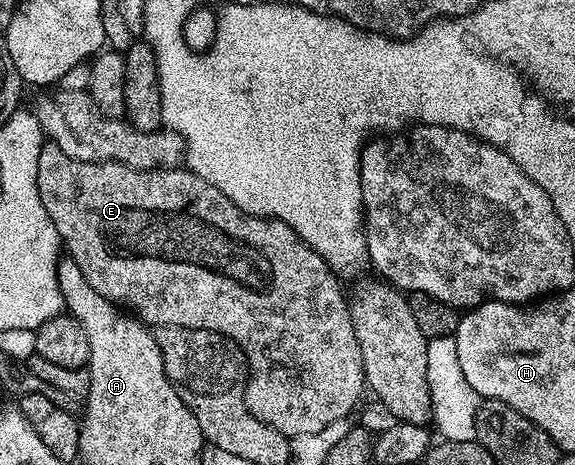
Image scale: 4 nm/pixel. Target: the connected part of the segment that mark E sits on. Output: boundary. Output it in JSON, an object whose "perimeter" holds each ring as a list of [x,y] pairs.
{"perimeter":[[[48,141],[42,142],[41,144],[39,169],[37,170],[37,188],[39,189],[39,197],[43,201],[43,209],[47,209],[47,217],[51,217],[51,222],[55,224],[55,229],[59,233],[68,258],[73,259],[75,265],[79,265],[79,269],[83,269],[83,277],[87,277],[87,281],[91,281],[91,289],[95,289],[95,293],[107,297],[112,303],[117,304],[117,306],[122,309],[128,309],[136,318],[140,319],[142,323],[152,325],[154,328],[186,327],[187,329],[214,331],[217,335],[225,336],[230,344],[240,347],[241,353],[245,356],[245,361],[249,365],[249,380],[245,386],[245,404],[256,419],[263,421],[263,425],[267,425],[271,429],[279,429],[279,433],[292,437],[295,435],[306,435],[307,433],[319,433],[319,429],[324,429],[326,425],[331,425],[331,421],[339,421],[340,419],[348,420],[350,418],[349,414],[352,413],[353,406],[360,401],[361,394],[366,394],[367,384],[365,382],[365,370],[363,369],[363,357],[359,349],[359,341],[355,337],[355,325],[351,321],[351,313],[349,312],[349,299],[347,298],[346,292],[345,295],[341,292],[340,281],[342,282],[342,280],[339,278],[338,272],[329,268],[323,261],[323,257],[319,257],[319,253],[315,253],[315,249],[311,249],[297,236],[295,229],[291,229],[286,223],[278,219],[260,219],[257,215],[245,214],[245,212],[240,211],[231,200],[227,197],[223,197],[223,193],[219,193],[219,189],[215,189],[215,185],[203,181],[203,177],[199,177],[194,171],[178,169],[176,167],[167,167],[156,171],[140,171],[139,169],[131,169],[122,163],[81,163],[77,159],[67,157],[67,153],[63,153],[63,149],[59,149],[59,145]]]}

